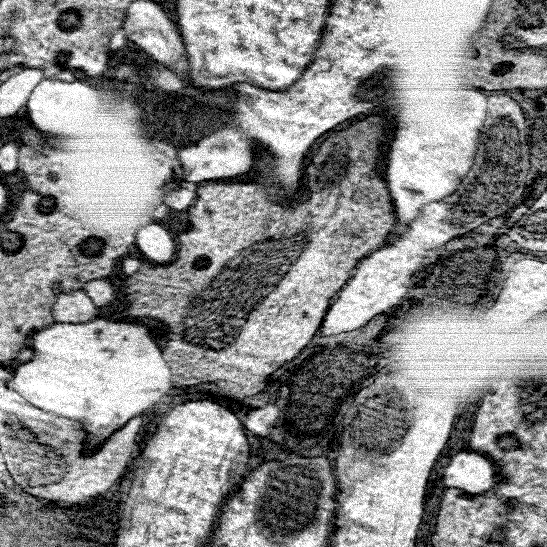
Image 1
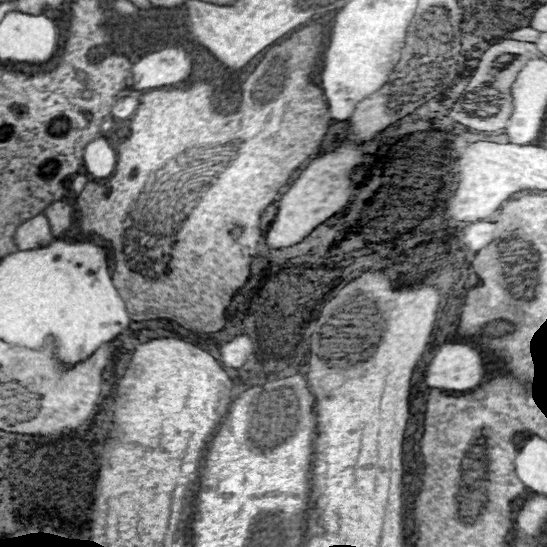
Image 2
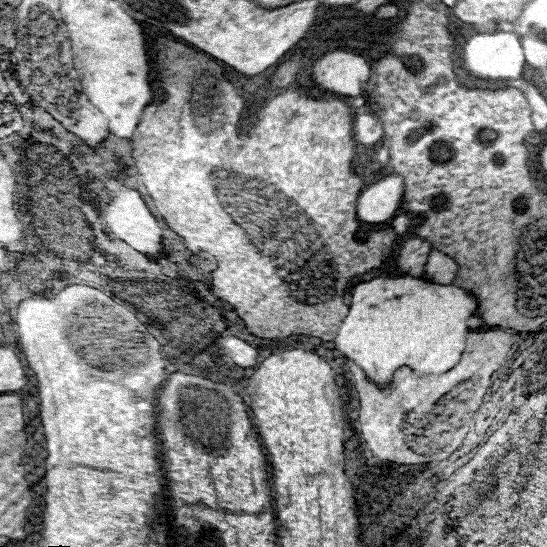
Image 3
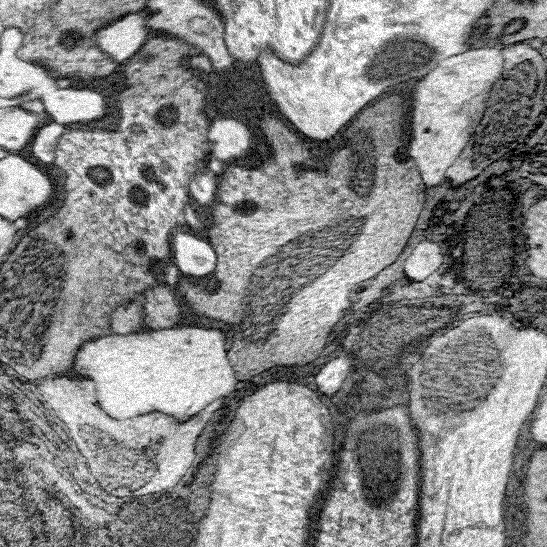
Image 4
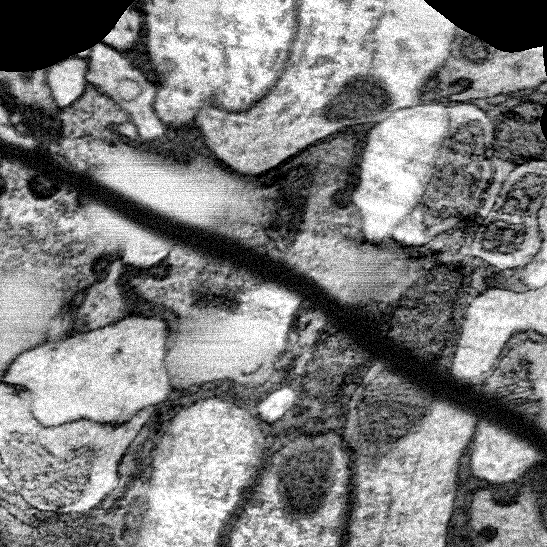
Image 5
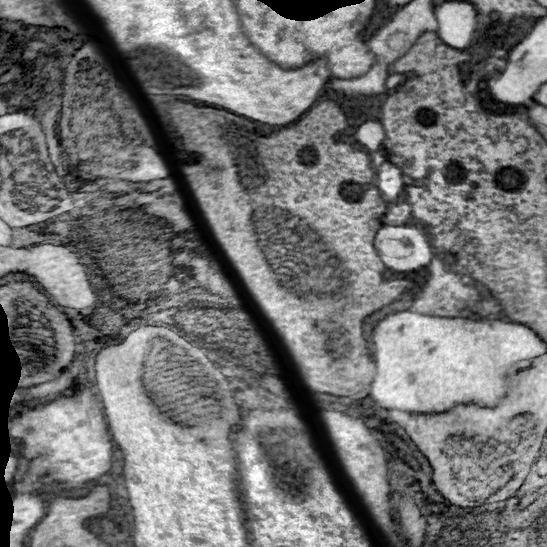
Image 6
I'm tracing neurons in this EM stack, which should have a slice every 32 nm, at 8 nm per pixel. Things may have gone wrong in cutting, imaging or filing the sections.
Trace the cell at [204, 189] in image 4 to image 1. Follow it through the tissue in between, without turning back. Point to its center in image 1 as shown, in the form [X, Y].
[183, 199]

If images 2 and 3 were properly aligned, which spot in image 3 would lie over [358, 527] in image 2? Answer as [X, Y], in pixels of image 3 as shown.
[101, 527]

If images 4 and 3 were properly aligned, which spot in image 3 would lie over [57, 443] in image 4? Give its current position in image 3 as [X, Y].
[501, 392]

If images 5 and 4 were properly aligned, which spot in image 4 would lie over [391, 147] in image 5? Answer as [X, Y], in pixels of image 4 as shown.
[441, 95]

